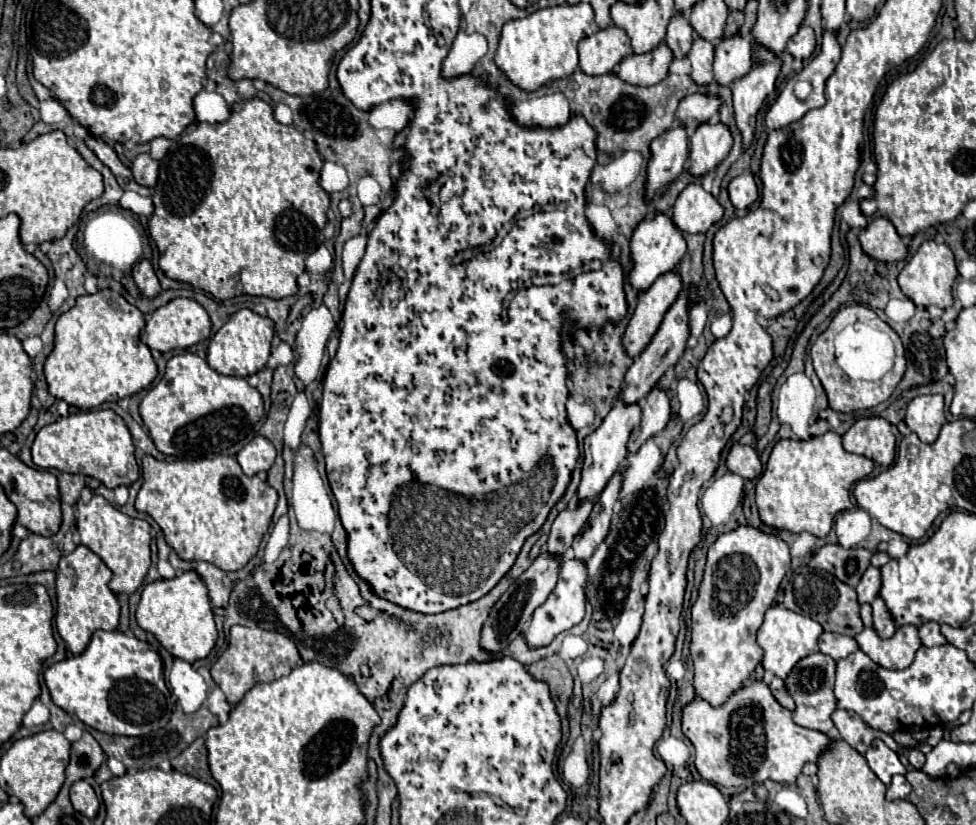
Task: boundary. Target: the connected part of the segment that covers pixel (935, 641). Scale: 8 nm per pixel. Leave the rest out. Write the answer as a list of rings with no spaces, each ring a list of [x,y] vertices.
[[[928,621],[928,623],[920,625],[918,635],[920,635],[920,641],[926,647],[936,647],[936,645],[944,645],[946,643],[946,639],[940,635],[940,625],[934,623],[934,621]]]

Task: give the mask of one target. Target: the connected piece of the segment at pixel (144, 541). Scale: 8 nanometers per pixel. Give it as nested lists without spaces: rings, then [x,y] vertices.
[[[94,495],[88,503],[78,503],[76,511],[76,529],[82,545],[92,549],[114,573],[110,589],[114,593],[134,593],[142,585],[150,567],[150,523],[124,515],[102,495]]]

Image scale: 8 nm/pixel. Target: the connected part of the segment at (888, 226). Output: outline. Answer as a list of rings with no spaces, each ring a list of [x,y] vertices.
[[[876,215],[870,225],[860,233],[860,243],[872,259],[894,263],[898,259],[906,259],[908,247],[904,245],[902,237],[896,233],[894,225],[882,217]]]

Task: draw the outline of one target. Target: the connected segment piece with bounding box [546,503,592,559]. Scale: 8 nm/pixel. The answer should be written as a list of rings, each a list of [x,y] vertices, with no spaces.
[[[584,503],[584,507],[562,511],[552,525],[552,531],[550,531],[550,537],[548,537],[548,543],[546,543],[546,551],[550,555],[562,559],[566,555],[566,551],[570,549],[574,537],[586,525],[590,511],[592,511],[592,503]]]

